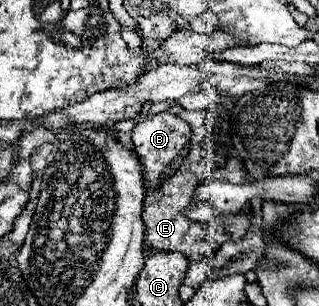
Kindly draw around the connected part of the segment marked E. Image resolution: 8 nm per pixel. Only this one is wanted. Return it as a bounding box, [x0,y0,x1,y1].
[143,145,253,261]

